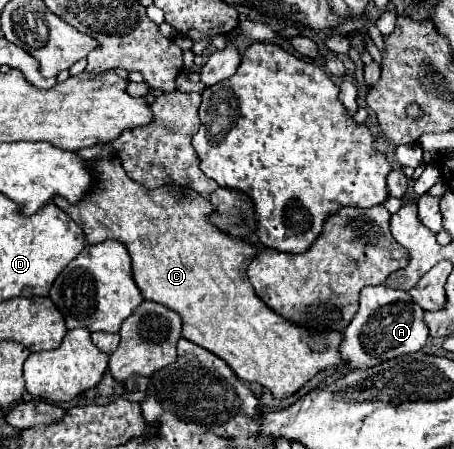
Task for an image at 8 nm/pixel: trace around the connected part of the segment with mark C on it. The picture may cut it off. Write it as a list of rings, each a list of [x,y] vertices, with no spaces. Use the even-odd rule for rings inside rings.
[[[111,153],[87,161],[87,167],[95,177],[93,189],[87,193],[87,199],[71,205],[69,201],[63,201],[63,197],[55,197],[53,203],[57,203],[57,207],[61,207],[71,219],[75,219],[75,223],[83,229],[87,243],[95,245],[107,239],[123,241],[133,259],[133,279],[143,297],[177,311],[183,319],[185,339],[209,349],[211,353],[221,357],[239,379],[255,381],[267,387],[277,399],[291,397],[319,371],[345,363],[339,353],[339,345],[343,339],[341,331],[311,333],[309,329],[283,319],[257,297],[253,285],[245,275],[249,263],[257,255],[257,247],[247,239],[229,237],[219,227],[215,227],[209,221],[209,215],[215,211],[215,207],[207,197],[191,189],[183,189],[175,183],[165,183],[155,191],[145,189],[143,185],[127,177],[119,157],[111,157]],[[175,189],[179,191],[179,195],[173,193]]]

